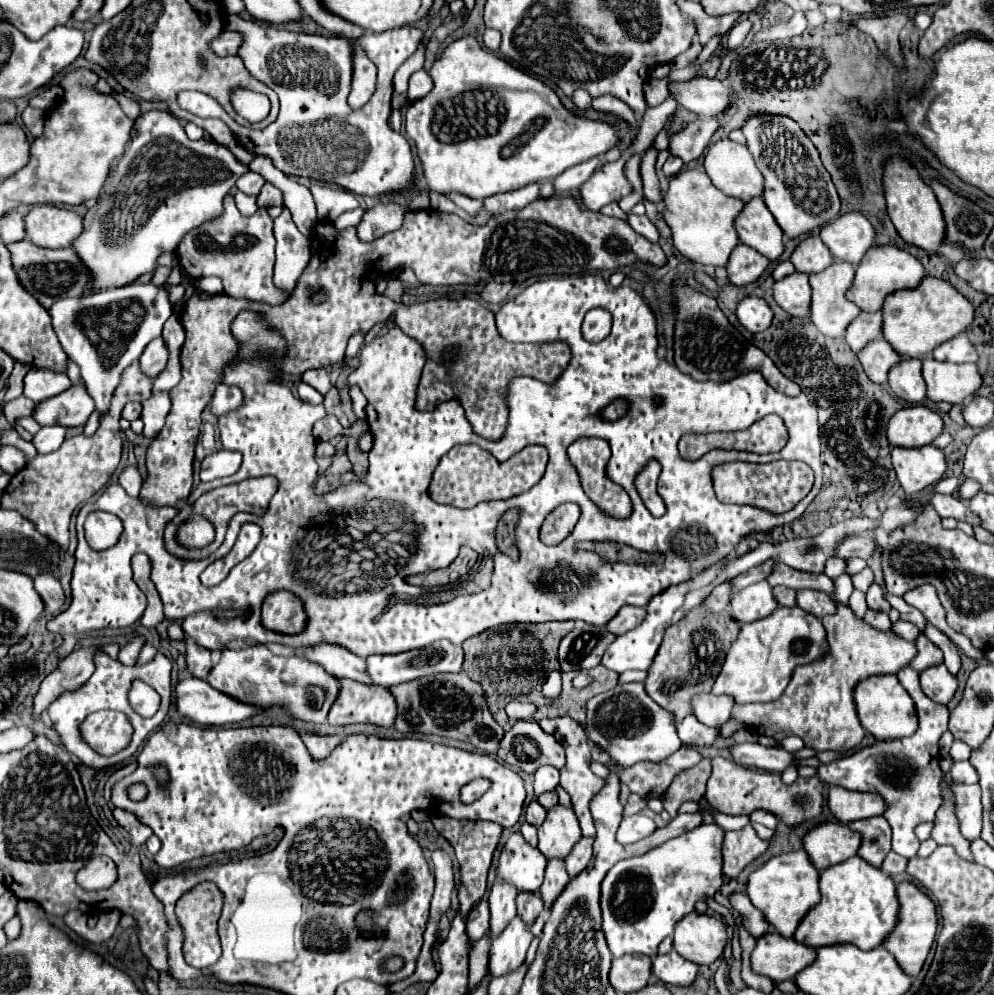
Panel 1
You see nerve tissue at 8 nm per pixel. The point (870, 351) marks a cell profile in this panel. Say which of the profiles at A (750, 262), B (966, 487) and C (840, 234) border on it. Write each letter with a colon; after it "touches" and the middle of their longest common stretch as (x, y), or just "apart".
A: apart
B: apart
C: apart

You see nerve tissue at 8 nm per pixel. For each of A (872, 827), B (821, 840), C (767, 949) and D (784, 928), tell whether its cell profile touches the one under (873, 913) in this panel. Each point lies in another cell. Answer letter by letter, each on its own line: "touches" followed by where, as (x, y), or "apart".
A: touches (868, 862)
B: touches (838, 863)
C: touches (803, 943)
D: touches (811, 907)

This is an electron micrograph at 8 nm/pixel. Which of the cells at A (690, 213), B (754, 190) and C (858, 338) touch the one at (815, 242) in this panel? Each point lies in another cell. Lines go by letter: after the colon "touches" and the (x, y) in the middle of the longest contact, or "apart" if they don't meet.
A: apart
B: apart
C: apart

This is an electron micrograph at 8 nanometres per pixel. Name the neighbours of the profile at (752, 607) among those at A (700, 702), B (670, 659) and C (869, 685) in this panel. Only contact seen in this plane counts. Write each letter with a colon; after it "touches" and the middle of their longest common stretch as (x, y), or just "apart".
A: apart
B: touches (733, 618)
C: apart

